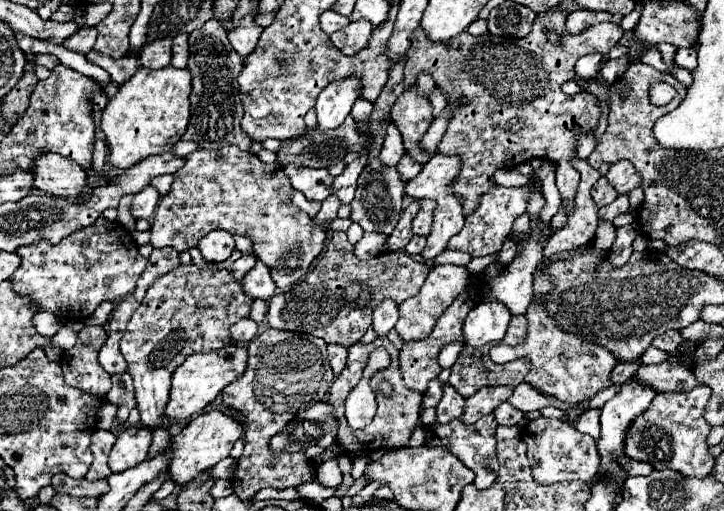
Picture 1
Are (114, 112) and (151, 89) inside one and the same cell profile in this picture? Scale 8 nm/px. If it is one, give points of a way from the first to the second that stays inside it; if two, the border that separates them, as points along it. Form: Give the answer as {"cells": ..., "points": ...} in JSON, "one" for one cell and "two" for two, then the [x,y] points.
{"cells":"one","points":[[130,92]]}

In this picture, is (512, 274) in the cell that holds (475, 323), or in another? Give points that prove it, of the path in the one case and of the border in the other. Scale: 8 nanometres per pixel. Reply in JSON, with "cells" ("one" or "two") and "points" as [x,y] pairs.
{"cells":"two","points":[[480,302],[486,300],[500,301],[501,303],[504,303],[504,306],[508,307],[508,310],[511,311],[512,316]]}

